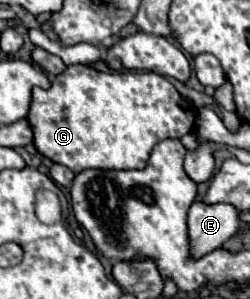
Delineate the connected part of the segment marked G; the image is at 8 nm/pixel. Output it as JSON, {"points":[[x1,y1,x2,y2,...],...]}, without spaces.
{"points":[[69,65,51,81,47,91,41,87,33,89,27,119,33,127,35,147,39,153,55,163,67,165,73,173,79,173,85,169,143,169,151,149,159,141,181,139,195,127,195,109,163,75,149,71,101,73,89,65]]}

